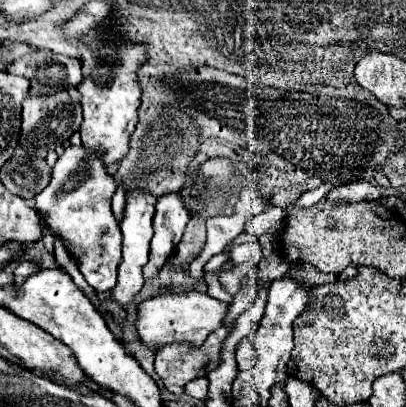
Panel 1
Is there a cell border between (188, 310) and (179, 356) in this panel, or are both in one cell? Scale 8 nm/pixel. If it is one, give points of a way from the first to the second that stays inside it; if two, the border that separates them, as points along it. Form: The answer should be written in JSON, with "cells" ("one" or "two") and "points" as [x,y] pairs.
{"cells":"two","points":[[157,350],[171,345],[189,345],[191,348],[197,349],[202,346],[202,343],[216,329],[223,326]]}

